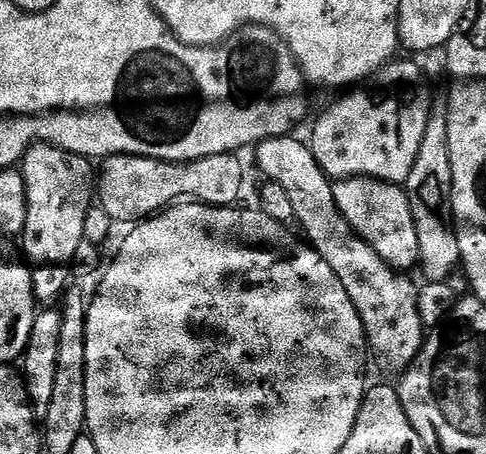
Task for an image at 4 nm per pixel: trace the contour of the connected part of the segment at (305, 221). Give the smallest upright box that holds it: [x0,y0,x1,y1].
[255,135,425,375]

